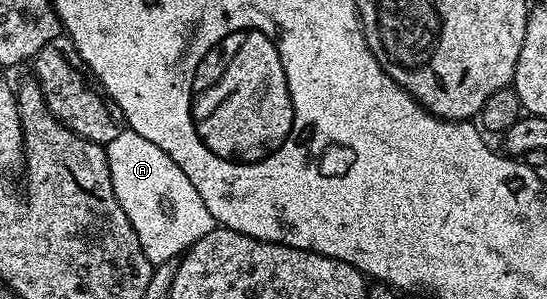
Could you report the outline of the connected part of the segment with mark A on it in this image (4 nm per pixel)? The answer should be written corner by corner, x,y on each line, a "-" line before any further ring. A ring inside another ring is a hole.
120,129
117,137
105,146
113,193
121,209
125,209
133,233
137,233
145,257
149,257
153,265
178,260
194,243
201,241
205,233
215,230
215,218
205,201
201,201
201,193
193,189
189,177
181,173
177,161
173,161
165,149
157,149
153,141
145,141
141,133
130,129

